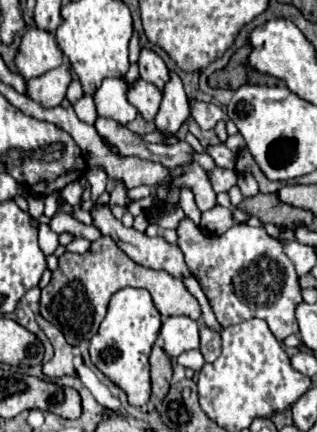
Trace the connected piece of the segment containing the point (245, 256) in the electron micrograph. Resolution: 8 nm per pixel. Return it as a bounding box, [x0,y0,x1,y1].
[176,217,300,341]

